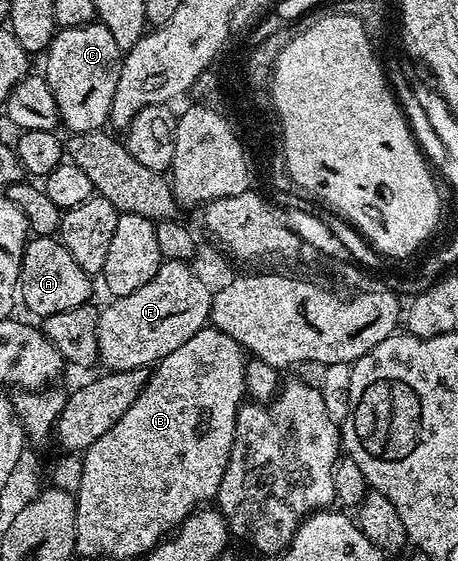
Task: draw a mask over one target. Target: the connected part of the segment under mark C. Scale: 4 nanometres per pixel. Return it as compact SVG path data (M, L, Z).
M95 22L55 31L54 41L46 49L44 59L44 75L52 90L52 98L56 98L61 123L67 124L71 133L105 129L120 67L120 49L108 26Z

